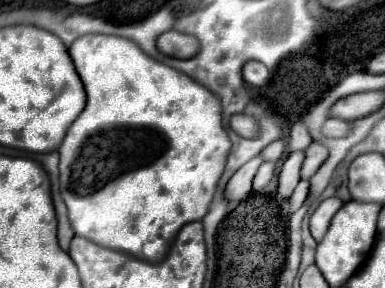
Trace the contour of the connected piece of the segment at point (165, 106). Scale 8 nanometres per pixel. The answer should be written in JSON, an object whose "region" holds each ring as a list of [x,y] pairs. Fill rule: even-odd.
{"region":[[[83,35],[77,41],[73,41],[73,45],[69,47],[69,55],[75,63],[75,69],[85,85],[85,93],[87,93],[87,107],[81,111],[81,115],[73,121],[73,125],[69,127],[61,147],[59,147],[59,171],[61,171],[61,197],[69,209],[69,221],[71,227],[75,231],[75,235],[81,235],[101,247],[107,249],[115,249],[121,253],[129,253],[137,259],[145,259],[149,263],[159,263],[167,257],[171,243],[175,241],[179,229],[191,221],[201,221],[209,209],[211,209],[211,201],[213,195],[217,191],[219,179],[225,171],[227,165],[227,157],[231,151],[231,139],[223,127],[223,117],[221,117],[221,101],[219,97],[209,91],[205,85],[201,85],[199,81],[191,79],[189,75],[145,55],[137,43],[133,43],[131,39],[125,37],[115,37],[115,35]]]}

